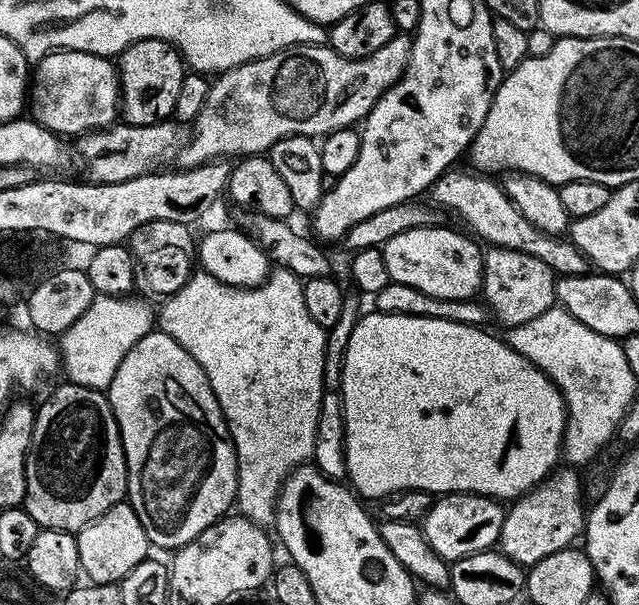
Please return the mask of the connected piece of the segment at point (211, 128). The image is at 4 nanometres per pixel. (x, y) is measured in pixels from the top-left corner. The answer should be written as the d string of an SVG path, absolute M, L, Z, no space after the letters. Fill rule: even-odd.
M397 34L393 40L386 42L386 46L382 46L382 50L357 60L346 58L324 44L295 44L281 52L221 72L211 81L206 106L202 106L202 114L198 114L186 143L179 149L179 167L193 168L228 158L224 156L243 158L264 154L272 144L287 136L323 138L330 132L339 132L341 128L359 125L378 98L398 83L411 53L412 41L404 34Z

